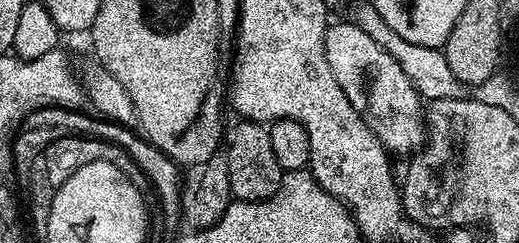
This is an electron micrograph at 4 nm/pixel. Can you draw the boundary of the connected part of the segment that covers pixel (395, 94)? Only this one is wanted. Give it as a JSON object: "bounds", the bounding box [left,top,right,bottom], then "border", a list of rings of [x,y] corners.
{"bounds":[324,22,426,153],"border":[[[351,22],[343,23],[329,23],[324,35],[326,62],[330,62],[330,71],[334,74],[338,86],[342,86],[342,94],[346,94],[346,98],[350,98],[353,110],[364,119],[368,124],[368,129],[376,135],[377,140],[389,153],[415,153],[426,140],[425,101],[410,82],[410,78],[406,78],[406,70],[402,70],[402,66],[398,66],[398,62],[394,62],[394,58],[382,46],[378,46],[378,42],[374,42],[374,38],[370,38],[370,34],[366,34],[366,30],[362,30],[357,24]]]}

